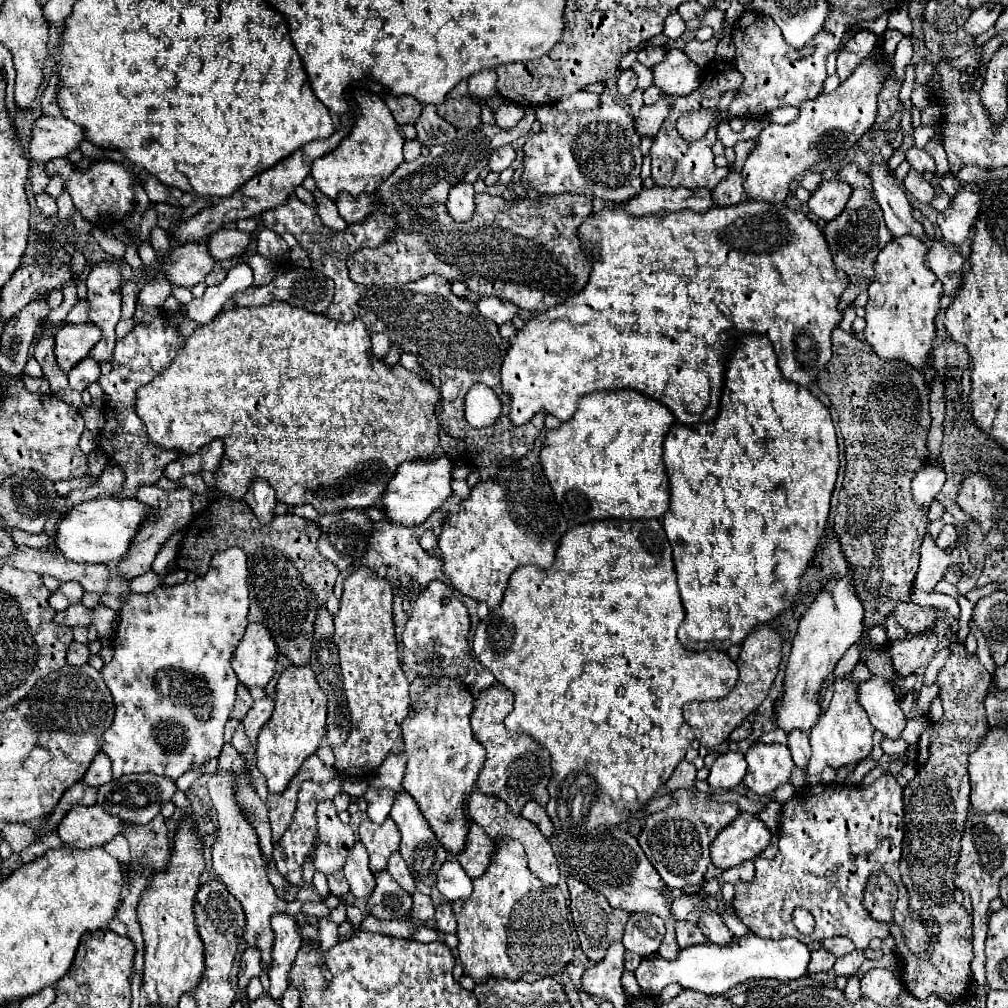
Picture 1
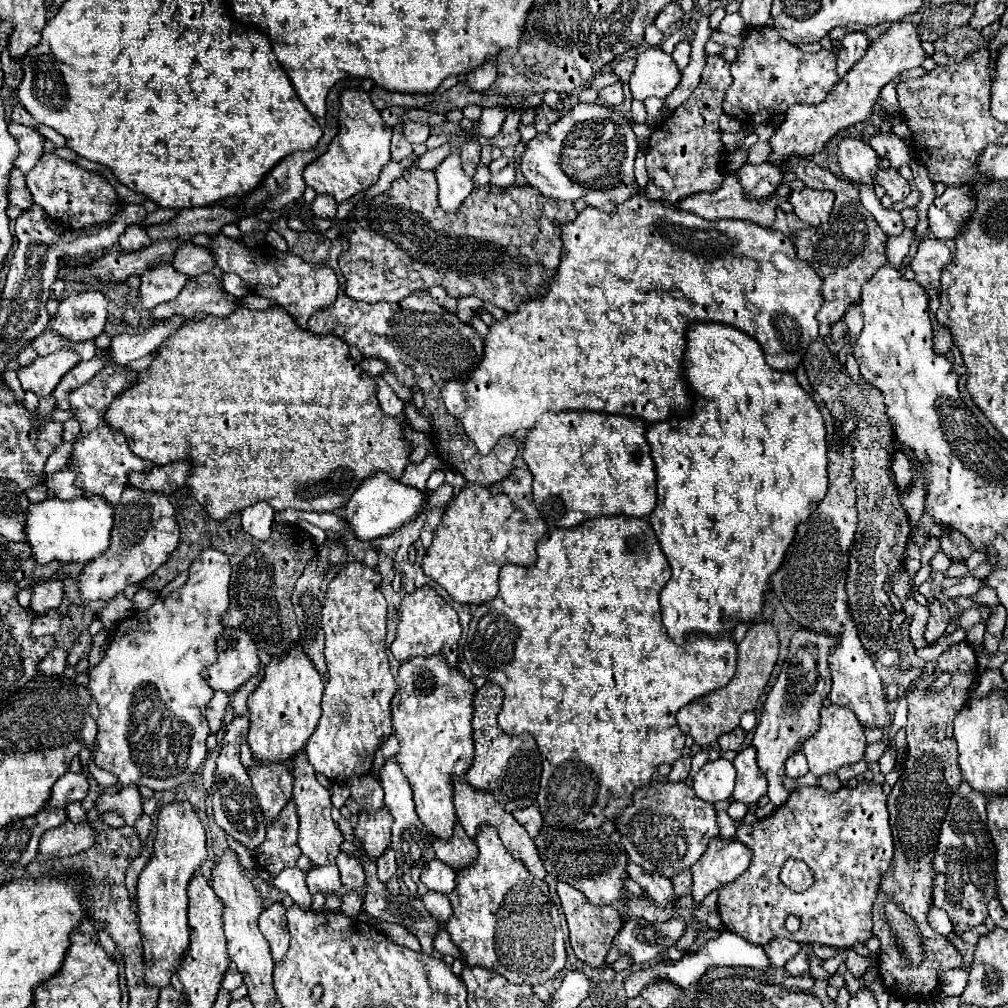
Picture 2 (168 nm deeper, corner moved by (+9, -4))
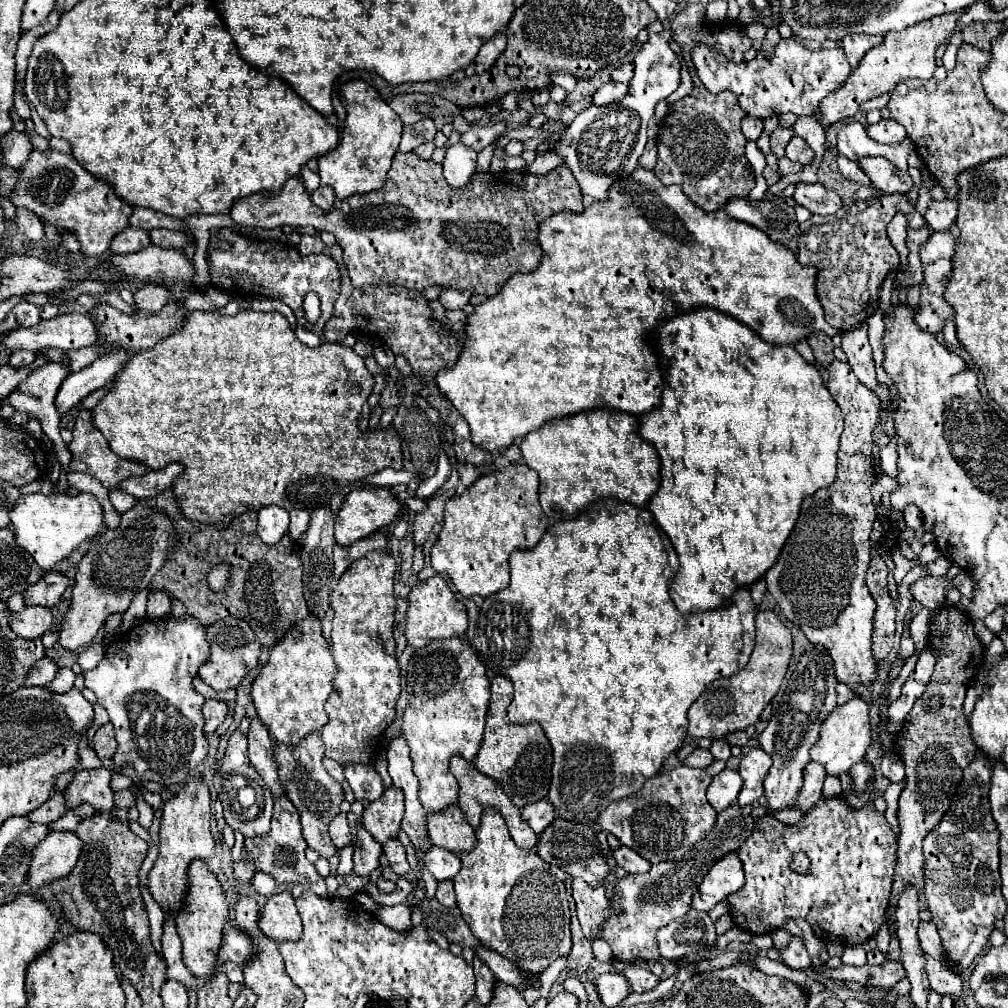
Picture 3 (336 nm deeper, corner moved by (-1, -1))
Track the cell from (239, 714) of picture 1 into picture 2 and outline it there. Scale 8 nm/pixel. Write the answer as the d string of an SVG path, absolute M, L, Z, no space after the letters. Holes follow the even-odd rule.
M216 691L214 697L210 699L210 705L206 707L206 721L210 725L210 733L220 731L220 723L228 705L230 705L230 697L222 691Z

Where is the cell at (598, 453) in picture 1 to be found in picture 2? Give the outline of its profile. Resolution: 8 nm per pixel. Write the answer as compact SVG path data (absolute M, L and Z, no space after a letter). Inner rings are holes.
M592 411L544 413L528 431L522 457L534 475L534 505L550 529L576 527L600 515L648 517L656 505L656 471L650 457L650 445L646 441L646 423L638 417Z

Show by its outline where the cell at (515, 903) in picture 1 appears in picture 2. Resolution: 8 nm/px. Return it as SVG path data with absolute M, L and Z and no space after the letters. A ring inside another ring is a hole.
M480 825L480 831L474 843L480 849L478 857L474 859L474 863L470 863L468 867L456 873L456 889L454 893L448 895L452 903L452 917L446 923L446 931L464 953L464 963L470 967L474 965L480 965L486 969L496 967L496 973L500 973L512 983L536 985L536 983L550 981L566 965L566 949L564 949L564 937L560 929L558 907L550 899L546 881L530 875L528 869L522 865L522 861L514 859L506 851L494 827Z

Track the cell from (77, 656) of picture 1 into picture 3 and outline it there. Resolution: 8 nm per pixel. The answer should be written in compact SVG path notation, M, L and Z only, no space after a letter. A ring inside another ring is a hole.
M42 658L32 666L32 674L28 674L26 686L46 686L50 684L58 674L58 664L52 658Z

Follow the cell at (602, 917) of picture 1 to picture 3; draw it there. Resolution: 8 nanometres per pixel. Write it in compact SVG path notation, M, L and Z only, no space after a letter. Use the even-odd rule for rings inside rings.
M574 878L572 880L572 896L576 900L576 912L578 912L582 932L590 940L600 938L604 920L612 912L604 886L594 888L594 886L588 886L582 879Z

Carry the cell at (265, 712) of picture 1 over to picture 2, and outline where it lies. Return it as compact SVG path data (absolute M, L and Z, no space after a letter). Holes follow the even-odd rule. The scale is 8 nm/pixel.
M236 715L232 723L228 725L224 739L222 739L222 751L216 763L214 771L214 783L212 783L212 803L214 803L214 821L218 827L222 827L230 837L240 841L248 849L256 849L266 835L264 815L262 809L254 797L254 789L250 785L250 777L240 761L240 739L248 733L248 715Z

